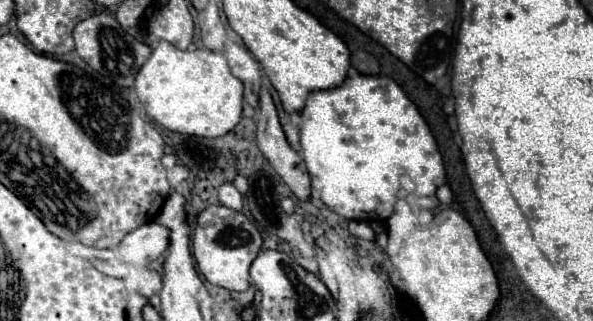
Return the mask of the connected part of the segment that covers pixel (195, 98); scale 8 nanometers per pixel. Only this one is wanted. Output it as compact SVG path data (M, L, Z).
M159 41L151 57L139 67L135 77L135 91L145 111L165 129L199 135L219 137L231 131L241 119L243 85L233 77L227 57L207 49L177 49L169 41Z

